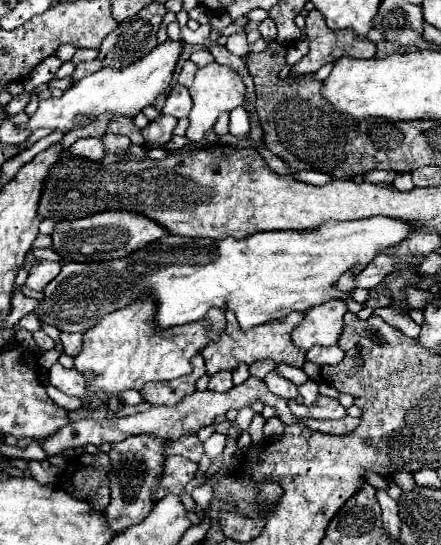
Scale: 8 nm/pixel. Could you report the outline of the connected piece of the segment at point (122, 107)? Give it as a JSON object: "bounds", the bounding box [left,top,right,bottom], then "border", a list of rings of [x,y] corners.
{"bounds":[28,39,184,131],"border":[[[166,39],[162,45],[156,45],[148,55],[144,55],[144,59],[128,65],[128,67],[120,67],[120,69],[110,69],[104,67],[80,81],[76,81],[74,87],[70,87],[68,91],[64,91],[64,95],[60,99],[38,99],[38,111],[30,117],[28,121],[28,129],[34,131],[38,127],[54,127],[58,131],[74,131],[78,125],[74,121],[74,117],[78,113],[88,113],[92,119],[96,119],[100,113],[114,113],[116,117],[120,115],[138,115],[146,105],[154,103],[156,97],[160,93],[166,91],[166,87],[172,83],[172,73],[176,67],[176,61],[182,53],[184,41],[172,41]]]}

